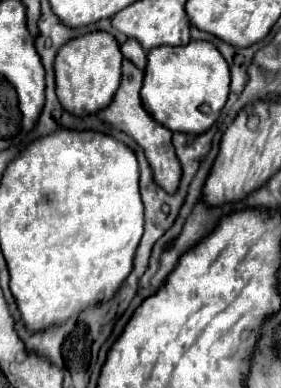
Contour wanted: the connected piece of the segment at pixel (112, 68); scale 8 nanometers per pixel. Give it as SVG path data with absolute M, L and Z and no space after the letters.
M105 31L87 33L67 43L67 47L63 47L55 59L57 97L63 109L75 117L99 113L111 101L111 95L115 95L119 89L121 61L123 57L115 37Z

